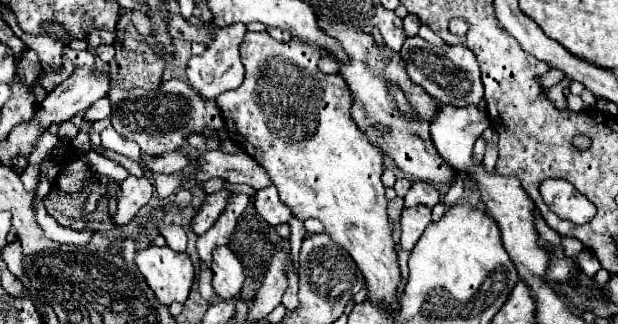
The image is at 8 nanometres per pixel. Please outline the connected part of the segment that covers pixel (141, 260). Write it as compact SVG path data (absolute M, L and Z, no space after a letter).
M150 246L146 250L136 252L136 266L162 304L168 306L172 302L180 302L180 304L186 302L190 286L194 282L194 266L186 252L174 252L168 246Z

